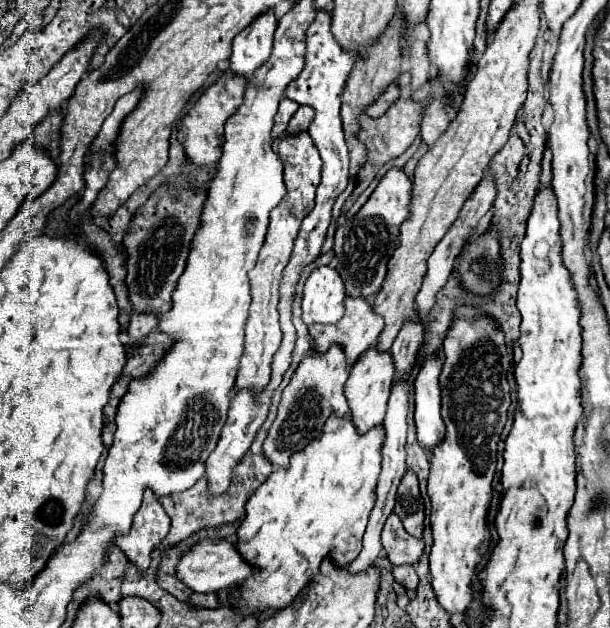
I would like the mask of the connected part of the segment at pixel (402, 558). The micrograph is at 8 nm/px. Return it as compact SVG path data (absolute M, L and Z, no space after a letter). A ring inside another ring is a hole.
M390 514L384 524L382 546L392 564L416 564L424 552L424 540L406 534L396 514Z

